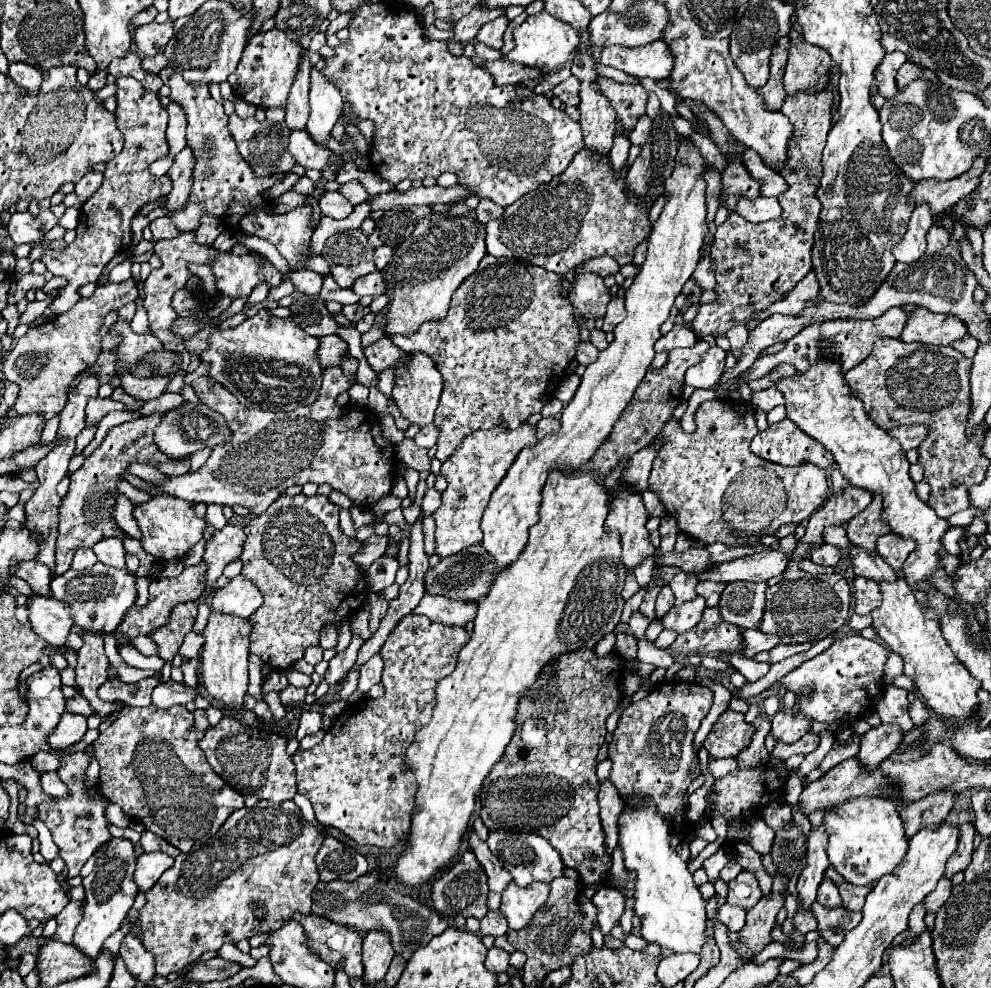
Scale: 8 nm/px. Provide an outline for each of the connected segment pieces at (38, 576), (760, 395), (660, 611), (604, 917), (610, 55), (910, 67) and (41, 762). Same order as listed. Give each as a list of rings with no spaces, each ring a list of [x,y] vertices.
[[[37,560],[19,562],[19,566],[15,566],[13,574],[19,576],[19,578],[23,578],[33,588],[33,592],[37,592],[37,594],[51,594],[49,592],[51,570],[47,570],[47,566],[39,564]]]
[[[771,386],[771,388],[763,390],[763,392],[755,392],[753,398],[751,398],[751,404],[753,404],[757,410],[769,412],[771,408],[775,408],[775,406],[779,406],[779,404],[785,404],[785,400],[783,400],[783,394],[781,394],[775,386]]]
[[[663,586],[663,590],[657,596],[657,604],[655,604],[657,618],[663,618],[663,614],[667,614],[667,610],[671,610],[673,604],[675,604],[675,596],[673,596],[671,588],[669,586]]]
[[[603,886],[593,896],[593,902],[595,902],[597,910],[599,910],[597,922],[599,922],[601,930],[603,930],[603,934],[609,934],[611,928],[613,928],[613,924],[621,918],[623,910],[625,910],[625,898],[615,888]]]
[[[657,40],[639,48],[627,48],[627,46],[603,48],[601,64],[619,68],[637,78],[663,80],[671,76],[675,60],[671,58],[667,44],[663,40]]]
[[[905,62],[899,70],[897,70],[897,74],[895,74],[895,82],[897,82],[897,88],[901,90],[901,88],[905,88],[911,80],[915,80],[915,78],[927,78],[927,70],[925,68],[921,68],[921,66],[917,66],[917,64],[913,64],[913,62]]]
[[[39,752],[39,754],[35,754],[35,756],[31,758],[31,766],[33,766],[39,774],[43,774],[43,772],[53,772],[53,770],[57,768],[57,764],[59,764],[57,752]]]

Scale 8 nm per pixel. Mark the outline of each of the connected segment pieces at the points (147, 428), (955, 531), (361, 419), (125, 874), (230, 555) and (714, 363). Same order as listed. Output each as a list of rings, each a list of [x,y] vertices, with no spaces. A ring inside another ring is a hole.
[[[151,414],[151,416],[143,416],[139,420],[131,420],[127,424],[111,428],[105,440],[85,458],[83,466],[71,474],[69,494],[59,508],[59,526],[57,526],[59,536],[57,536],[55,570],[53,570],[55,576],[71,568],[71,560],[77,548],[81,546],[91,548],[95,542],[107,536],[123,538],[119,526],[111,520],[111,510],[117,498],[115,484],[121,480],[121,474],[127,472],[127,466],[131,462],[141,462],[141,464],[171,462],[165,458],[165,454],[161,454],[155,448],[155,442],[153,442],[153,430],[159,424],[159,418],[161,418],[159,414]]]
[[[950,527],[942,538],[943,547],[951,555],[960,555],[961,549],[957,544],[965,533],[965,527]]]
[[[325,366],[317,402],[287,414],[247,408],[209,376],[193,380],[191,386],[199,402],[225,418],[231,438],[227,444],[215,446],[209,460],[197,472],[169,476],[163,482],[149,484],[167,496],[203,504],[237,504],[249,508],[255,516],[263,514],[289,486],[303,486],[307,482],[329,484],[347,494],[355,506],[375,506],[391,492],[391,456],[395,456],[395,448],[381,436],[379,422],[373,418],[377,414],[367,408],[337,404],[337,396],[347,392],[355,380],[355,376],[345,376],[341,366]]]
[[[111,838],[105,852],[97,858],[97,864],[93,872],[83,878],[85,886],[85,914],[83,920],[79,922],[73,944],[87,956],[97,956],[101,952],[103,942],[121,928],[121,922],[125,920],[127,912],[131,910],[135,896],[139,894],[139,888],[133,882],[133,872],[135,872],[135,862],[137,856],[133,852],[133,844],[125,838]]]
[[[227,524],[225,528],[213,534],[213,542],[205,546],[205,556],[203,556],[203,562],[207,562],[209,576],[211,576],[207,580],[207,588],[211,588],[211,584],[223,574],[223,568],[229,562],[239,560],[243,552],[243,542],[245,542],[243,528],[233,524]]]
[[[711,346],[699,364],[687,368],[685,384],[693,388],[711,388],[719,382],[725,368],[725,352],[719,346]]]

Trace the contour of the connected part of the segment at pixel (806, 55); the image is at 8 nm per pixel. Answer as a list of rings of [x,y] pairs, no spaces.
[[[805,40],[791,42],[789,62],[783,76],[785,92],[795,94],[797,90],[821,90],[829,84],[837,86],[839,68],[833,64],[831,56]]]

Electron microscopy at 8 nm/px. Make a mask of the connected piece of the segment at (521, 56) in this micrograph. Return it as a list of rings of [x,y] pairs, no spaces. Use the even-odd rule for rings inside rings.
[[[543,10],[535,16],[529,16],[523,24],[519,24],[513,30],[513,40],[515,40],[515,48],[505,58],[525,66],[541,68],[543,74],[547,74],[549,70],[561,68],[575,54],[579,44],[579,32],[571,24],[565,24]]]

